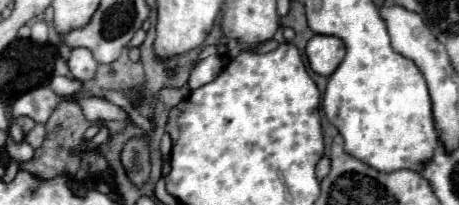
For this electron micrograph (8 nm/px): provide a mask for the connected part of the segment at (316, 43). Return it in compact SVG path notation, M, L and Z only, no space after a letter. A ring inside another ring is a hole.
M314 36L306 46L310 68L320 76L330 76L344 58L344 44L336 36Z

